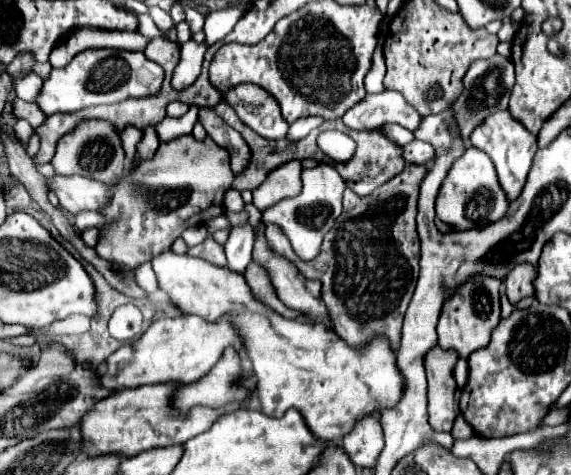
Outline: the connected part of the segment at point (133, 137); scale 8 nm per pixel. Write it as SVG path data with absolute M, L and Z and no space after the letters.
M129 125L129 129L125 129L125 133L121 133L121 141L123 141L123 149L127 153L127 159L131 161L137 155L137 145L141 141L141 131L133 129Z

